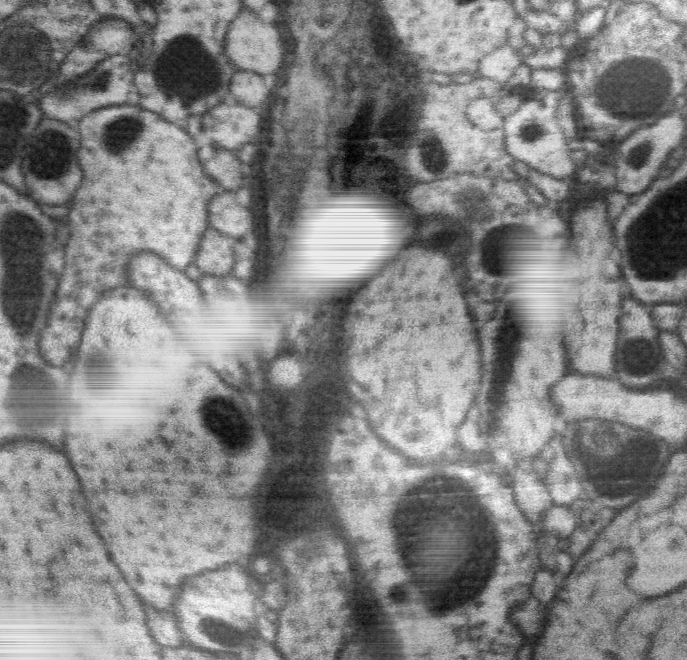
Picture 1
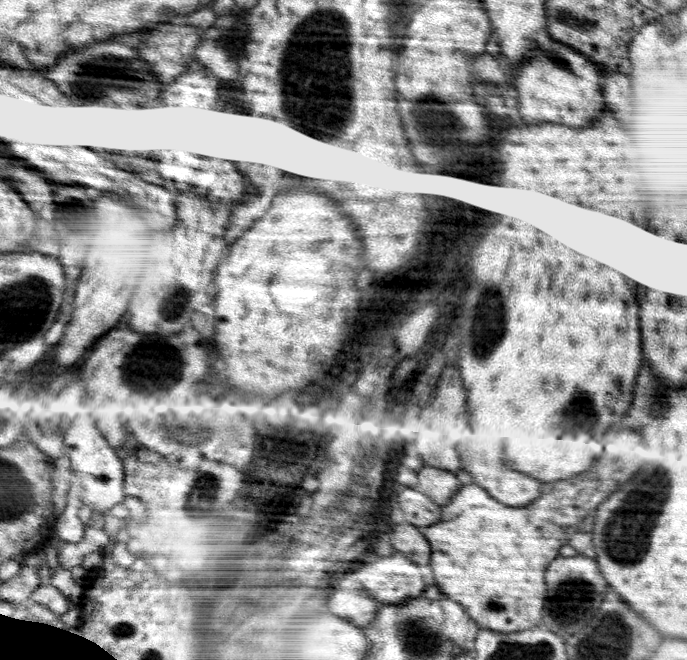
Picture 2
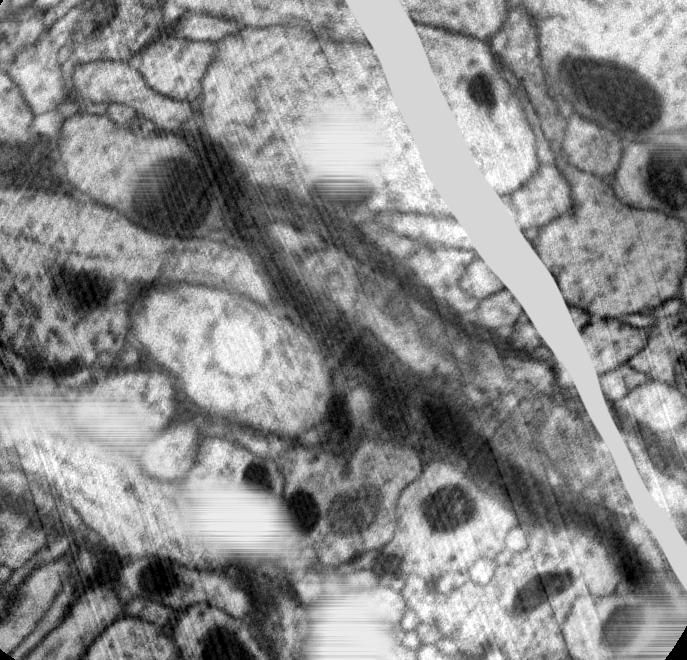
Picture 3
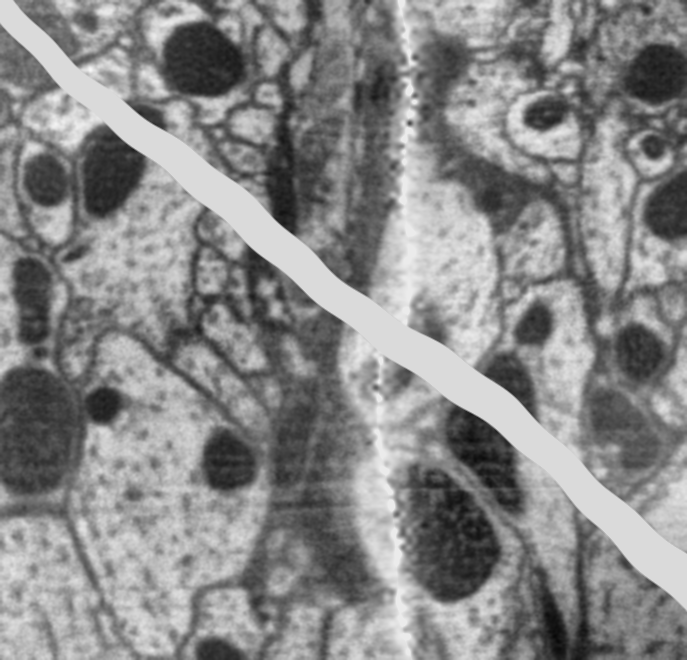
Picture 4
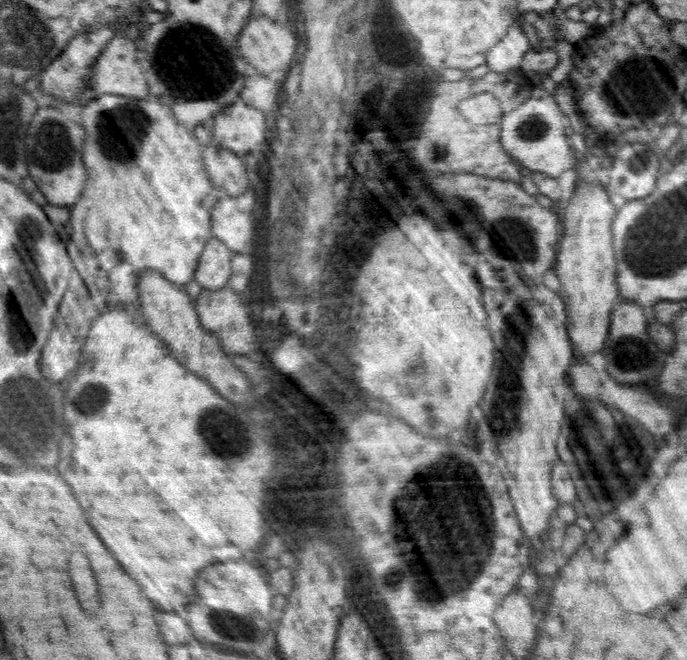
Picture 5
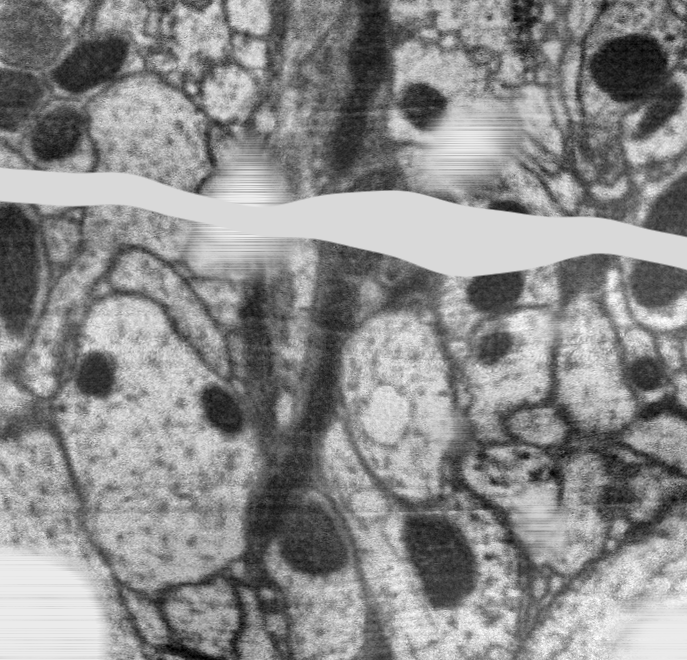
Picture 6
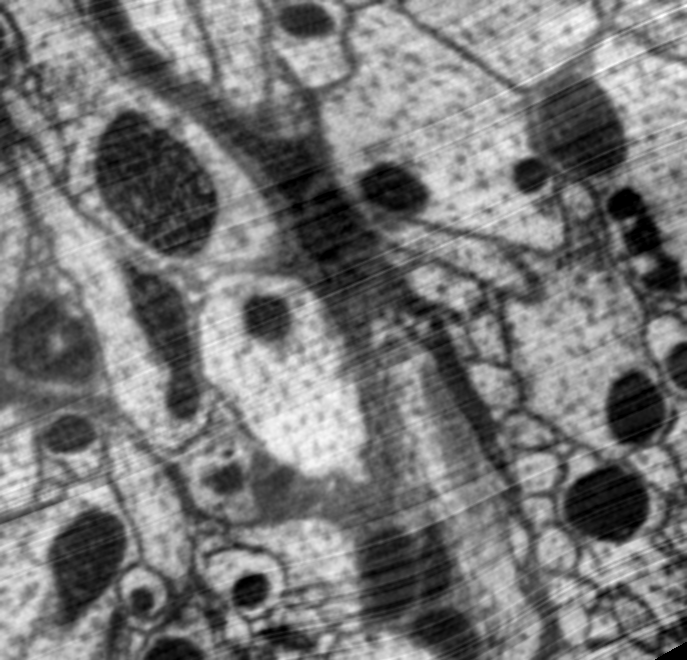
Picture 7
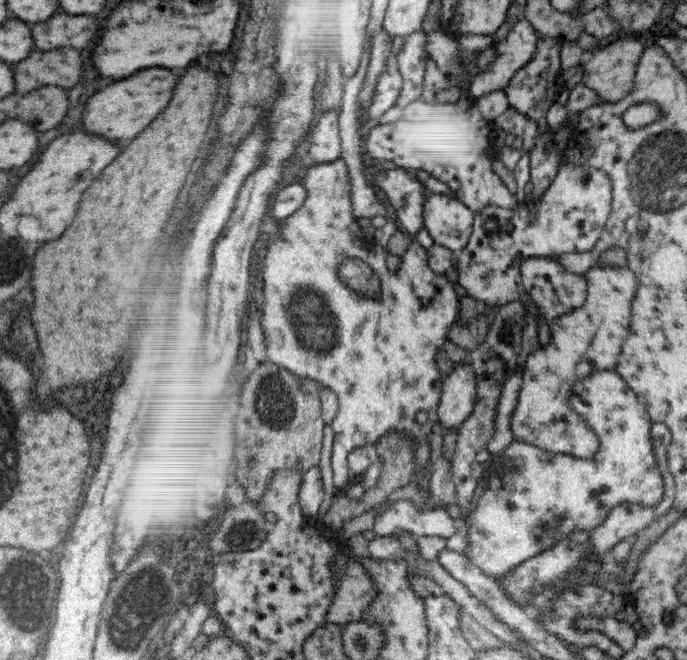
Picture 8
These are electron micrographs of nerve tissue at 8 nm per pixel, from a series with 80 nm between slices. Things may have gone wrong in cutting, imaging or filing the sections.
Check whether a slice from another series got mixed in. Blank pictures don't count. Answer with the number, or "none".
8

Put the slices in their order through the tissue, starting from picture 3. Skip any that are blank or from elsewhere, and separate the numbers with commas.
3, 6, 2, 1, 5, 7, 4

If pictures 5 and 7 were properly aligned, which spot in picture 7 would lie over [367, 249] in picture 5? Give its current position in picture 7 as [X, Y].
[358, 406]

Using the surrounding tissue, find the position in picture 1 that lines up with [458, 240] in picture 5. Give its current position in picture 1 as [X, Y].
[459, 252]

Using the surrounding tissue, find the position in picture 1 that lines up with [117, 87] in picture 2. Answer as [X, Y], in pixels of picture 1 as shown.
[616, 466]

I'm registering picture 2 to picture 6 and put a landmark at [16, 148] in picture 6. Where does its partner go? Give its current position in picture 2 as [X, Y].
[614, 599]

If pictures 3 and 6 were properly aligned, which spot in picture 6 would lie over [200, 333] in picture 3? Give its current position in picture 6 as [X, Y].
[398, 453]

